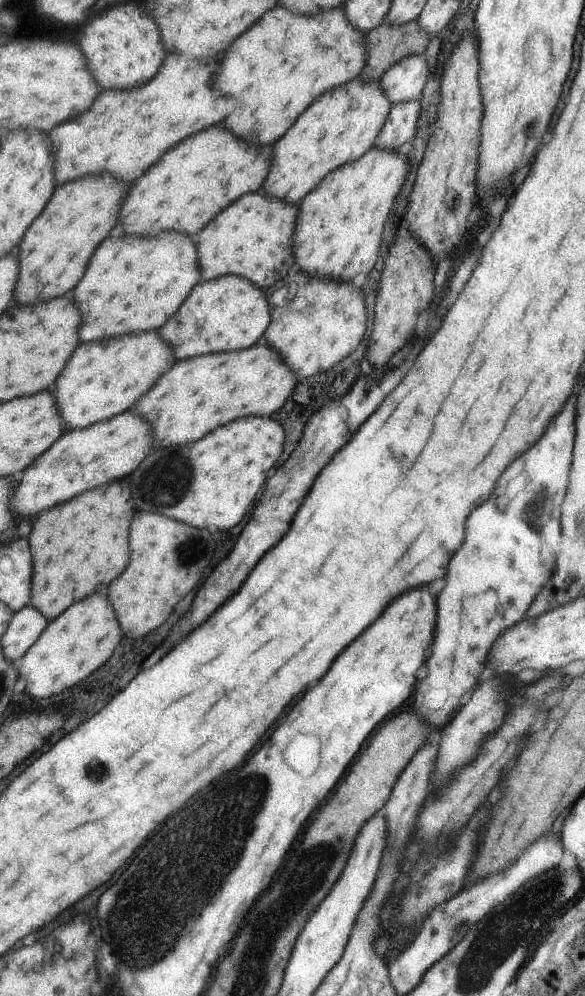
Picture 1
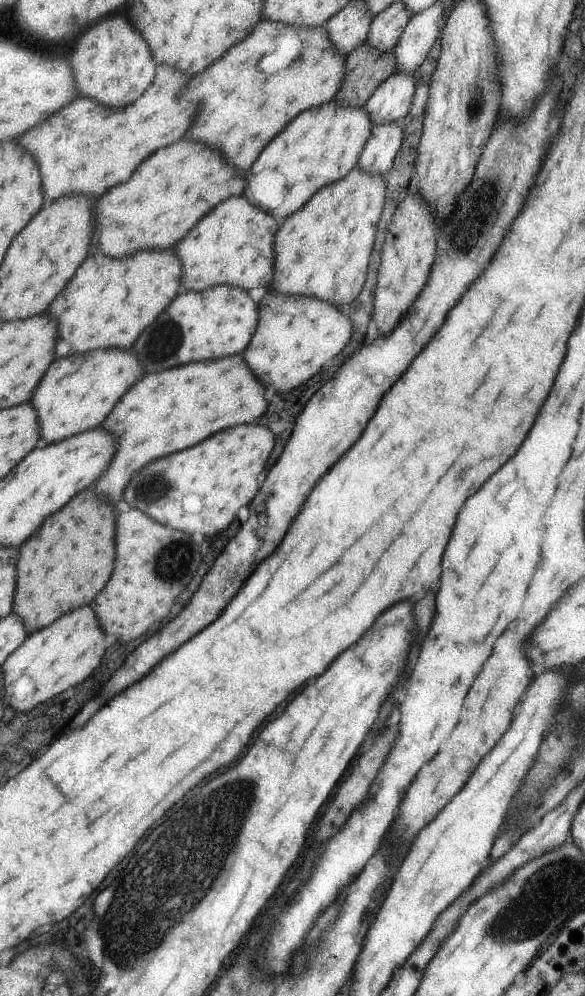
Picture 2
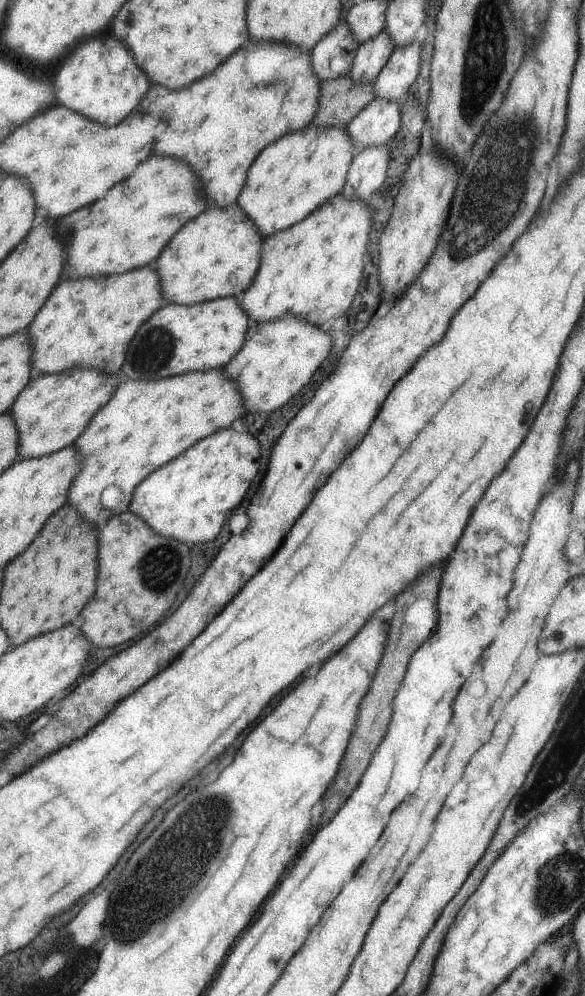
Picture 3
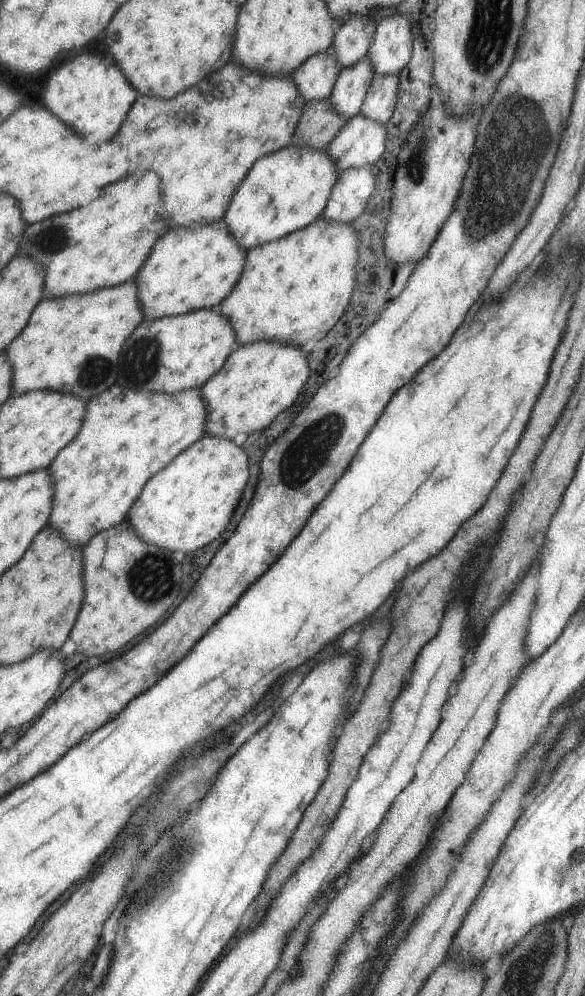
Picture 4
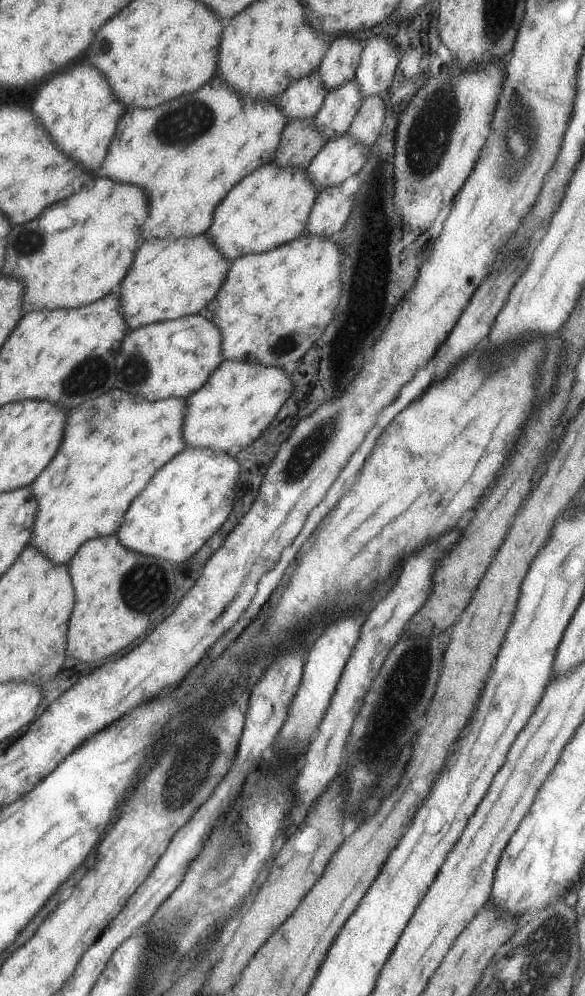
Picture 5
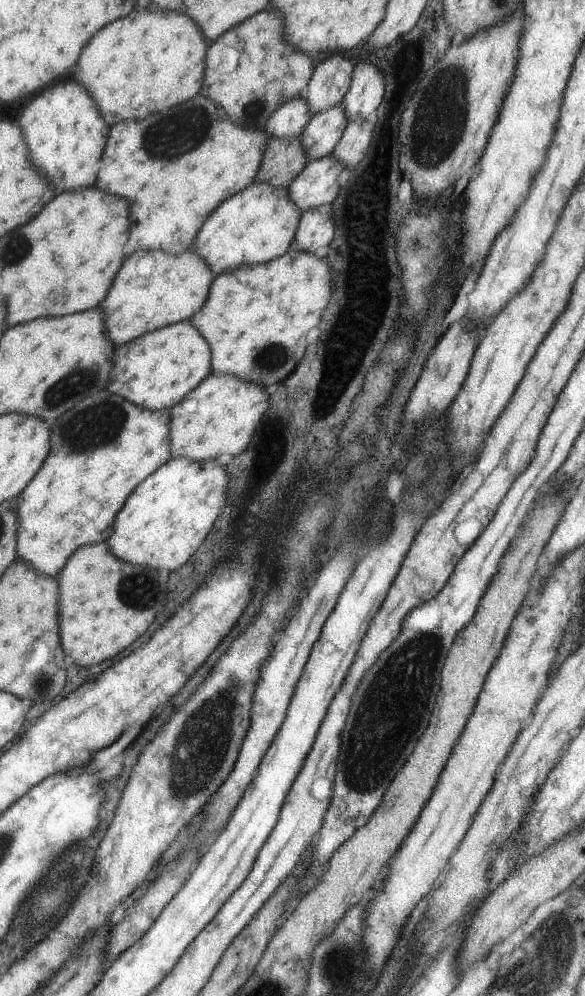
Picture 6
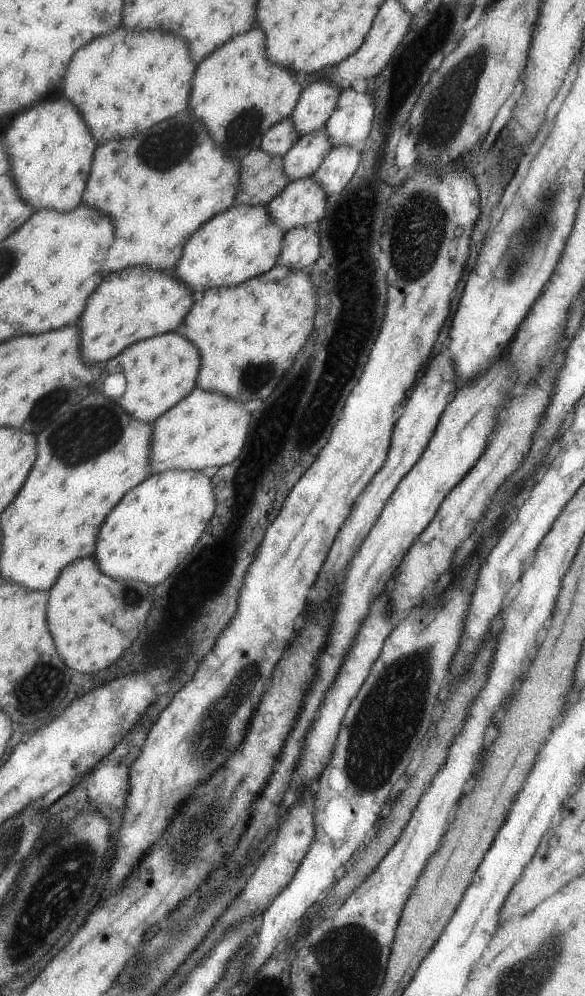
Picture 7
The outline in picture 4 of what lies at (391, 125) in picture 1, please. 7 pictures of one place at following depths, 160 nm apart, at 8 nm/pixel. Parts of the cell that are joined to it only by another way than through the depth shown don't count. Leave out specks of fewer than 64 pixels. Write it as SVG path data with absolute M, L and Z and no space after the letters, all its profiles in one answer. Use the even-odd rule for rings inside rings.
M371 165L342 170L337 174L321 218L340 223L351 222L361 214L374 187Z

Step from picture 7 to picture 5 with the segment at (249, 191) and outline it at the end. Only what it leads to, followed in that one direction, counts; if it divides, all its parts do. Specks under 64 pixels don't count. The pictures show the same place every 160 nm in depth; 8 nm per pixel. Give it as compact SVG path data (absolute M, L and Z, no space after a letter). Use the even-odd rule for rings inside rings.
M313 118L289 119L280 134L271 163L280 167L306 169L326 140L318 135Z

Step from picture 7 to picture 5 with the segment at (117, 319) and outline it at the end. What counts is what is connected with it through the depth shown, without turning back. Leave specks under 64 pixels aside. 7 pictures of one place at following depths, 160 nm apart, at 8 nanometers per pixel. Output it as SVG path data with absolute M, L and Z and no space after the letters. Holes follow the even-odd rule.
M206 233L180 239L167 237L165 240L167 242L147 240L143 244L139 244L127 274L115 290L115 294L119 292L120 310L129 326L128 331L146 324L200 313L217 294L230 267L231 261L218 252L217 247L209 240Z

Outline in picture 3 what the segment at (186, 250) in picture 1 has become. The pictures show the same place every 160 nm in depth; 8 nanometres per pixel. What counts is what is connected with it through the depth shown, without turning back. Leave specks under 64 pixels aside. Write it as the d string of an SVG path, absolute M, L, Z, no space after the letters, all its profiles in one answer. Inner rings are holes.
M149 266L127 270L115 276L99 278L69 278L59 282L33 322L29 324L33 360L31 360L31 378L49 372L61 372L67 368L99 368L113 374L125 360L125 350L135 330L147 320L157 308L161 308L159 298L159 280L157 272Z

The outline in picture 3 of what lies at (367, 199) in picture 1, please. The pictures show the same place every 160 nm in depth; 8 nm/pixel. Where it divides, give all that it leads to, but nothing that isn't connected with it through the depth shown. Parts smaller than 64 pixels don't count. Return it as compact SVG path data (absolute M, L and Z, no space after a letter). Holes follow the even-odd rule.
M337 193L307 214L305 220L263 238L259 270L251 286L237 296L249 323L297 315L321 326L329 318L339 318L349 308L359 284L361 256L370 229L369 216L370 208L365 202Z

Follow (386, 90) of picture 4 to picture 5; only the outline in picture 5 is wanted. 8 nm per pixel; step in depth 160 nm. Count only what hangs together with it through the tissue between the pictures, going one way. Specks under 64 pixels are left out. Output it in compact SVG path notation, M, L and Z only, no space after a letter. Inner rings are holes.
M381 95L366 96L357 109L347 134L361 143L364 148L373 145L385 118L384 107Z

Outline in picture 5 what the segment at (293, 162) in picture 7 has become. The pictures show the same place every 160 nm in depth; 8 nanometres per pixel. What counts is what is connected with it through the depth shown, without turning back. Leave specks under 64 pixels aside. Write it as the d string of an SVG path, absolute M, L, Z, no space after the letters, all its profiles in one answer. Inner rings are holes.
M355 79L327 91L312 120L318 135L327 142L345 133L361 103L362 96Z

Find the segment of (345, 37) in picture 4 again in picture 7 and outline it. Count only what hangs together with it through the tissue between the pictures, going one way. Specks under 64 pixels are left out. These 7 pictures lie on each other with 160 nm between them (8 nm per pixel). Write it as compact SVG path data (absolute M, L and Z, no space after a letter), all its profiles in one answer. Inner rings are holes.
M327 79L315 80L302 89L289 116L298 138L324 126L339 93Z

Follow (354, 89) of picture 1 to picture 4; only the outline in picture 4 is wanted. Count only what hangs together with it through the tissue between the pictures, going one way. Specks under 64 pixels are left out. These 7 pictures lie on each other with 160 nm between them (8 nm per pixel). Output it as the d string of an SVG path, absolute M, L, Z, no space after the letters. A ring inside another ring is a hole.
M287 145L260 156L248 168L229 199L222 221L245 250L277 240L321 216L336 178L335 165L324 149Z

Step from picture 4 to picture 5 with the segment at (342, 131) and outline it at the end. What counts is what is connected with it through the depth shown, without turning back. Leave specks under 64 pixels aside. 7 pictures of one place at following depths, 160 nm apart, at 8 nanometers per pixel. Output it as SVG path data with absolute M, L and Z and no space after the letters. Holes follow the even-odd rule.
M347 131L328 140L305 169L316 192L340 185L345 178L359 172L367 160L367 152L368 148L352 139Z

